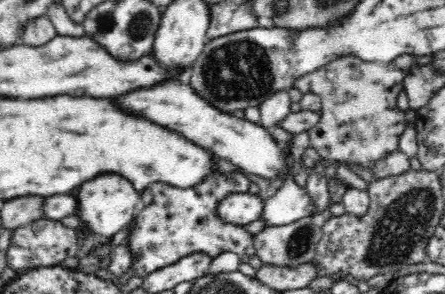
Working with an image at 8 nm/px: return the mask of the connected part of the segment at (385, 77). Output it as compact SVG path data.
M346 55L340 59L334 59L332 63L328 63L326 67L322 67L320 71L314 71L310 75L300 77L295 83L295 88L299 89L302 94L310 93L318 95L322 101L322 120L318 125L308 130L309 145L324 160L333 159L336 162L345 163L351 167L366 167L372 169L380 159L386 159L390 153L398 153L400 151L400 137L406 129L407 111L402 111L397 105L397 98L404 89L402 83L406 79L406 75L410 73L415 64L414 55L400 55L393 62L382 63L366 63L358 57Z

